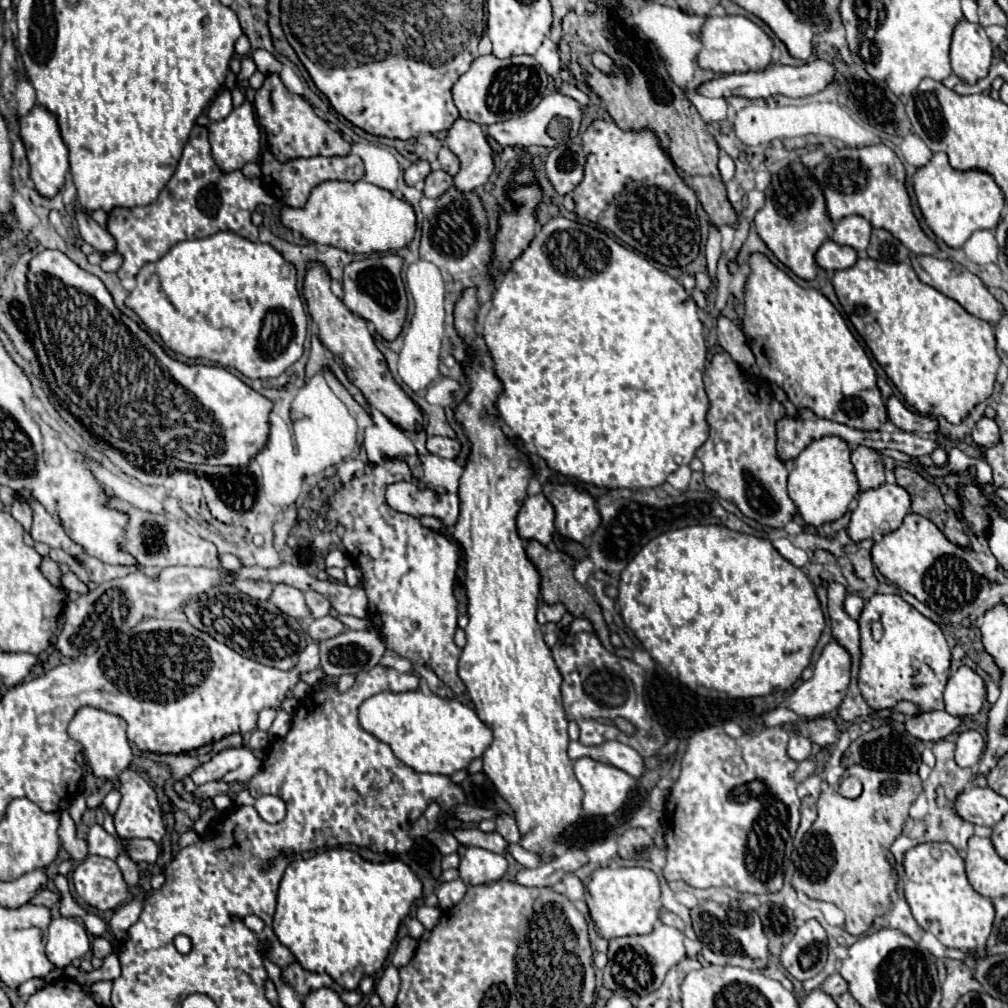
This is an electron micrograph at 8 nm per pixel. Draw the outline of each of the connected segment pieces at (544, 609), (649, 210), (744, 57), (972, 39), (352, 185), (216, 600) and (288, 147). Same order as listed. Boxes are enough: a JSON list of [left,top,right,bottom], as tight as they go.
[[537,604,565,624],[573,120,699,268],[697,16,773,74],[951,20,993,84],[283,180,417,254],[181,592,307,670],[267,74,351,162]]

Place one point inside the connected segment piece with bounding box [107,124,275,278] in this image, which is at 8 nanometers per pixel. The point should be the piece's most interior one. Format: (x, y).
(200, 199)

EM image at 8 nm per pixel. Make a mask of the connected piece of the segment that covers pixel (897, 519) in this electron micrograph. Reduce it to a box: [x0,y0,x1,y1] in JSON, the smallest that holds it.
[847,484,909,542]

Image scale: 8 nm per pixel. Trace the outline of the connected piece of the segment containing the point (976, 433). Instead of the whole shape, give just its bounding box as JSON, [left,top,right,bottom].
[971,416,999,448]

